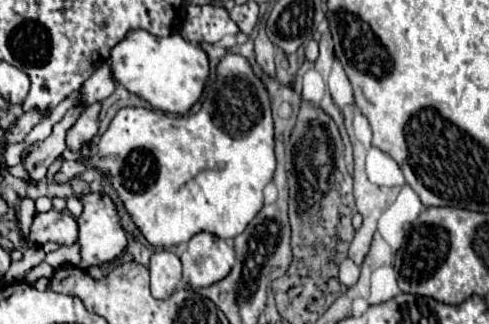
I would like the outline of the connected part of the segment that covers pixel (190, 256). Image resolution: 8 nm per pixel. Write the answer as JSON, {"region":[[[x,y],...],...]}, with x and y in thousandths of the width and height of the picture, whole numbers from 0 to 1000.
{"region":[[[401,719],[368,799],[376,818],[376,867],[405,892],[434,880],[470,843],[479,769],[434,719]]]}

